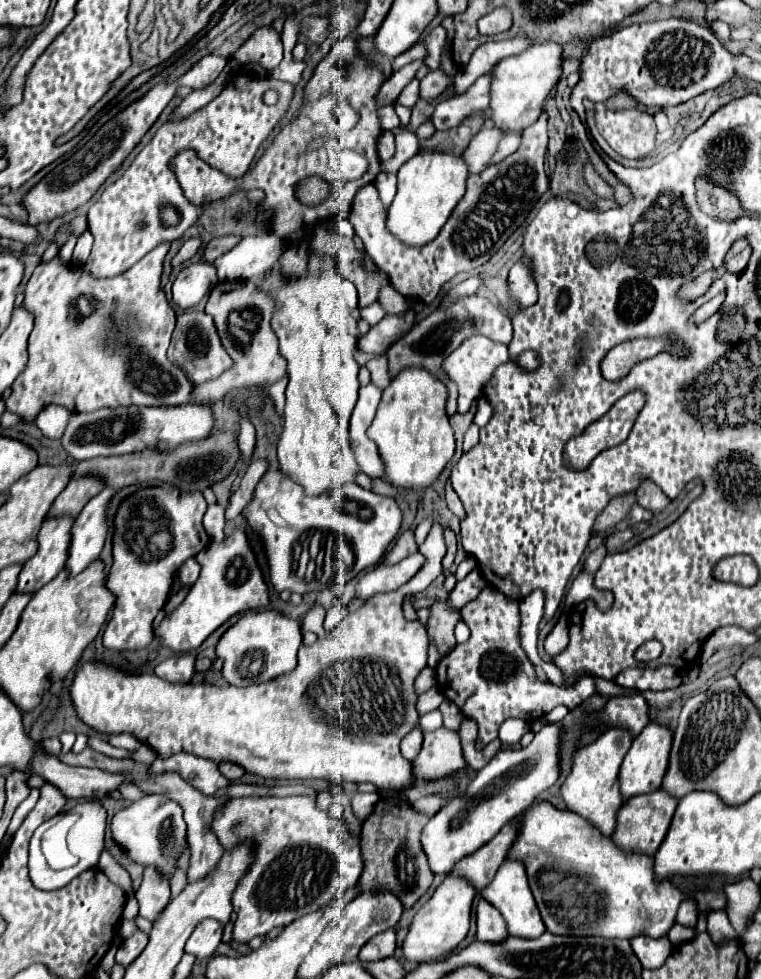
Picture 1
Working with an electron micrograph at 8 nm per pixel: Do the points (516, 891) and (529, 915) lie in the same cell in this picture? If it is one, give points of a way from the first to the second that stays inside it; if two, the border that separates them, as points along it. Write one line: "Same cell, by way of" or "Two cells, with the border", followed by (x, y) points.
Same cell, by way of (521, 904)

